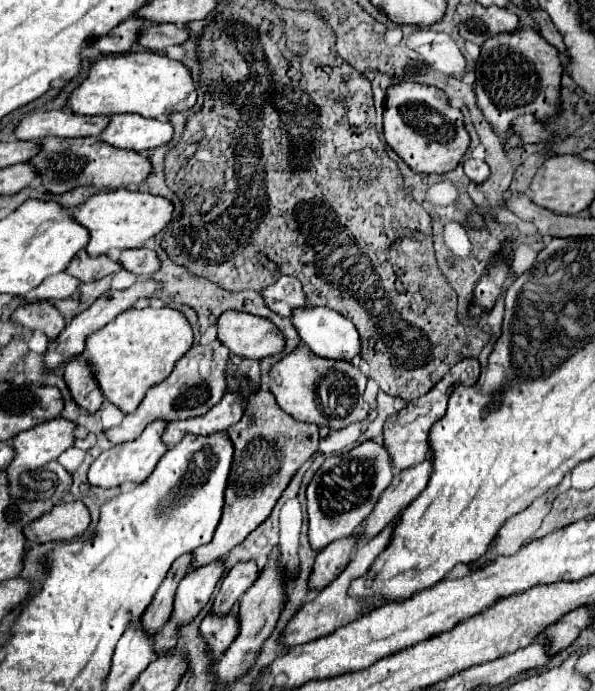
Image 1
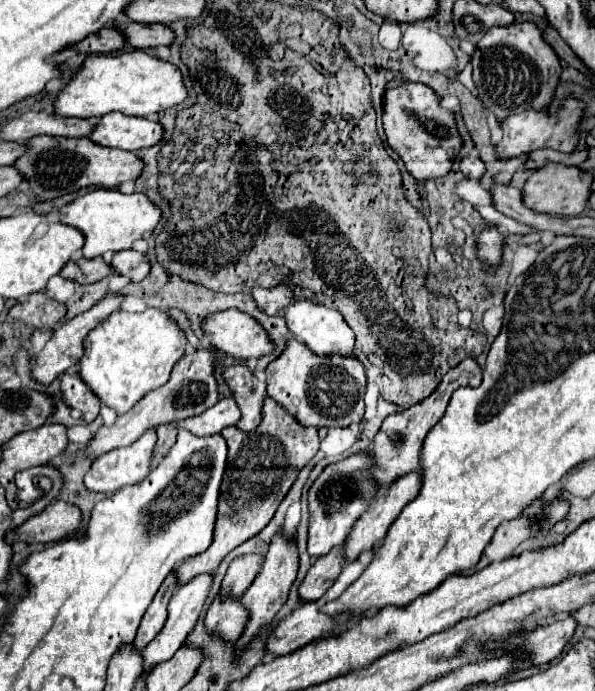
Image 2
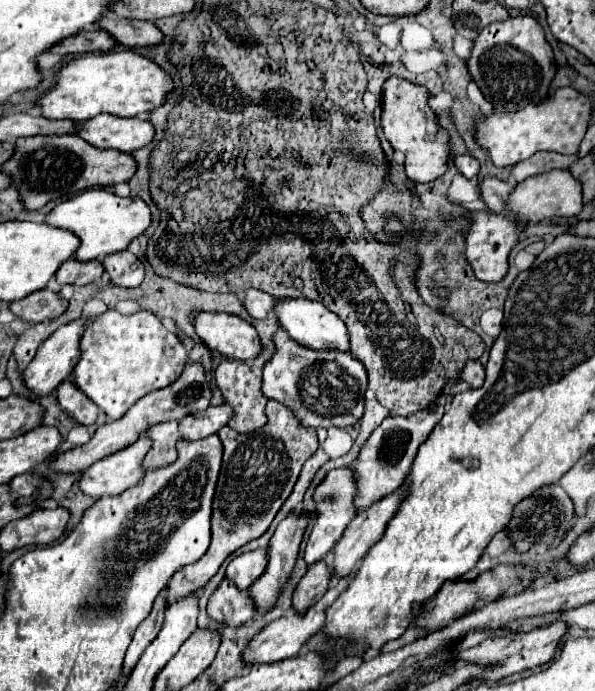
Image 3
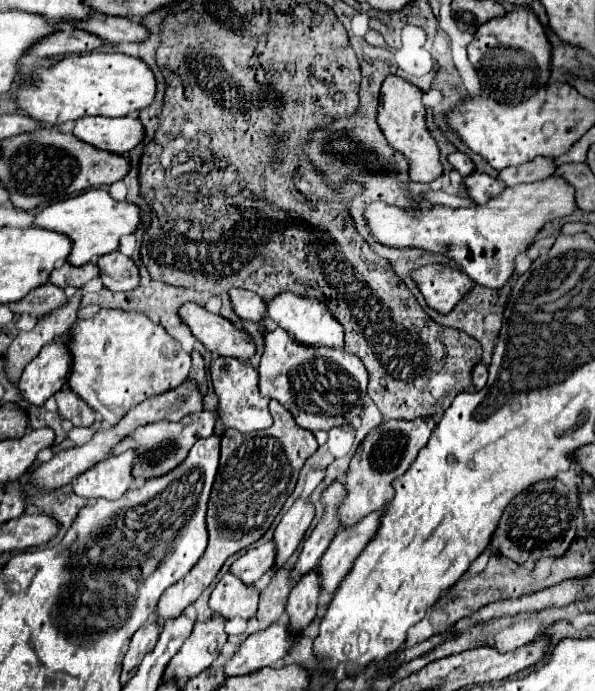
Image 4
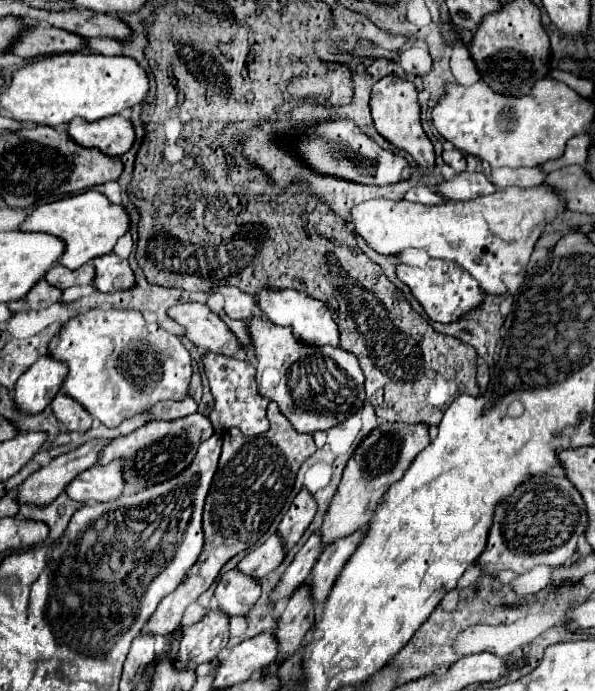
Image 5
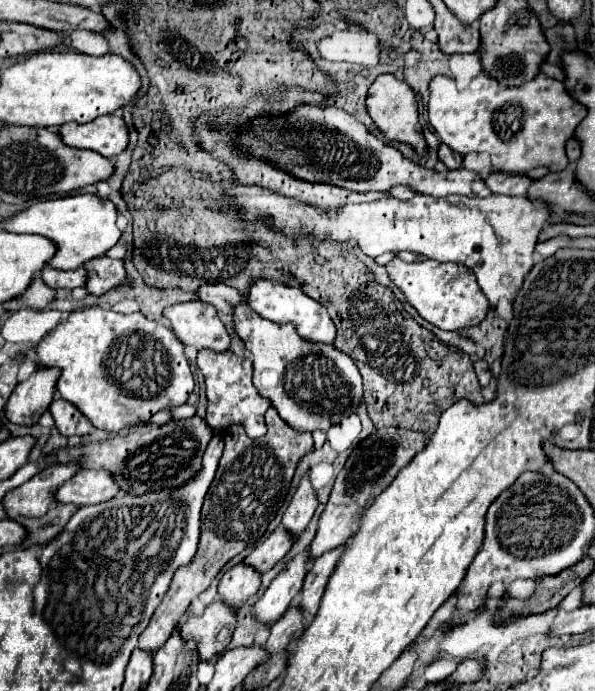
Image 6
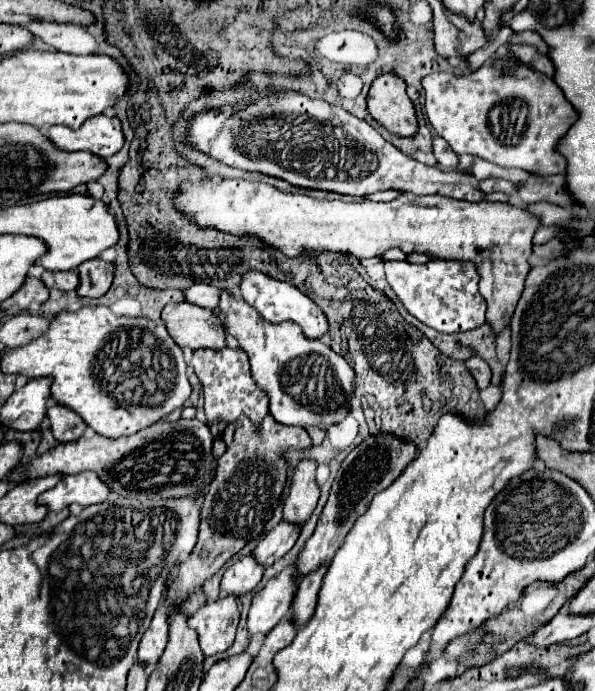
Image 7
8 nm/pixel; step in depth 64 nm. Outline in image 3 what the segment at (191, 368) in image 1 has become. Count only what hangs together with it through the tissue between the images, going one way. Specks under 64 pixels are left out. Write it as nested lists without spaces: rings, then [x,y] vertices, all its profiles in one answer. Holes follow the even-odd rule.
[[[186,364],[184,372],[182,372],[180,380],[176,380],[176,384],[170,384],[168,388],[162,388],[162,390],[156,390],[156,392],[150,392],[148,396],[138,400],[120,420],[100,426],[94,432],[94,436],[90,438],[88,444],[58,454],[52,460],[50,466],[52,466],[54,472],[60,472],[60,474],[80,474],[86,468],[90,468],[94,462],[98,462],[98,460],[114,454],[116,450],[122,450],[124,446],[136,442],[140,438],[140,434],[146,432],[152,424],[160,424],[160,422],[166,422],[166,420],[180,420],[180,418],[184,418],[188,414],[204,412],[208,408],[208,404],[210,404],[210,396],[212,396],[210,386],[204,380],[202,366],[200,364]]]

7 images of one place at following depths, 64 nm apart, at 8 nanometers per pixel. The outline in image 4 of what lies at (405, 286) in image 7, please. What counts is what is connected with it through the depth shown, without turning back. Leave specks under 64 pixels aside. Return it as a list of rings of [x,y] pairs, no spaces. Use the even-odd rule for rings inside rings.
[[[438,262],[420,266],[410,276],[422,292],[428,308],[436,310],[438,314],[452,312],[452,308],[474,288],[474,280],[470,280],[462,270]]]

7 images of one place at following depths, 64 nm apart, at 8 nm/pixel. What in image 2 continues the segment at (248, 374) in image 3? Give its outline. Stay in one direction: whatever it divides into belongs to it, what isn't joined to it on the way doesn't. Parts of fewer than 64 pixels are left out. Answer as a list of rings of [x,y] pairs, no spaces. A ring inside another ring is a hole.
[[[234,364],[222,368],[222,378],[236,400],[242,418],[236,428],[242,432],[250,432],[260,424],[260,412],[266,396],[266,384],[260,382],[244,364]]]

